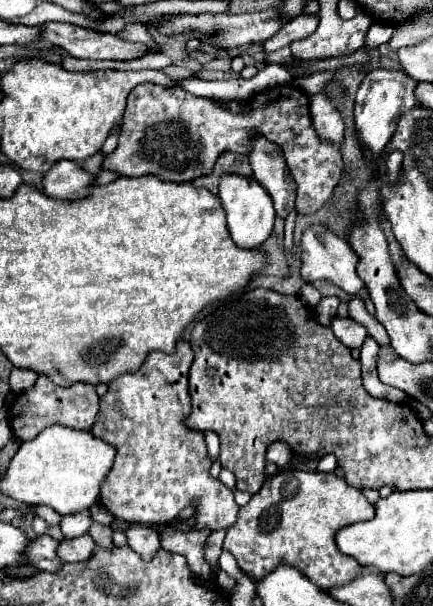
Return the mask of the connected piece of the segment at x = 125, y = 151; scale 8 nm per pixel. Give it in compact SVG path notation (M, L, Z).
M143 82L137 84L127 98L119 146L113 154L105 156L103 168L119 172L121 176L153 174L169 182L191 182L209 174L223 152L249 156L253 134L261 134L283 150L287 168L297 184L297 212L315 214L337 186L343 162L339 148L317 136L309 106L311 98L307 92L291 84L253 94L247 100L249 114L237 114L219 106L211 98L193 96L179 86L165 88L153 82Z

